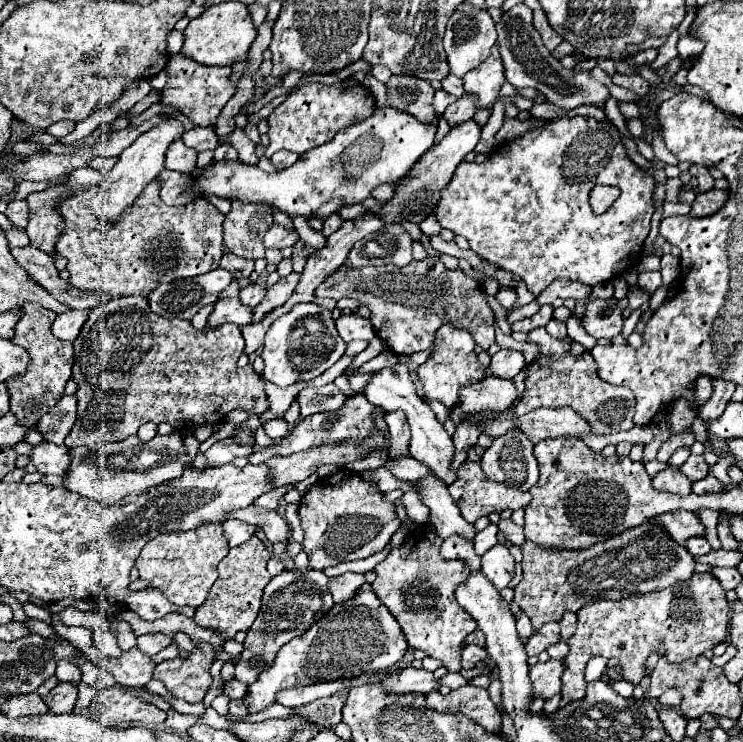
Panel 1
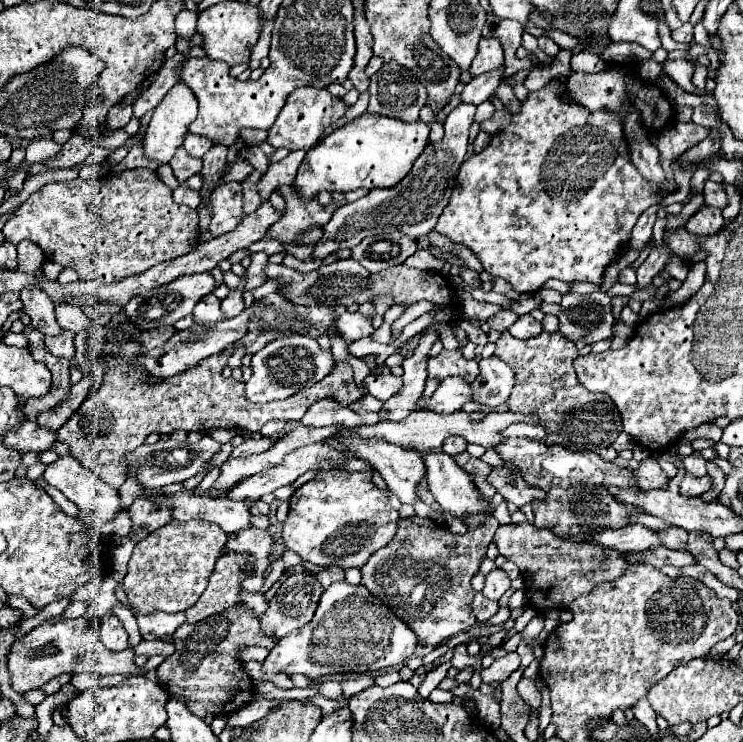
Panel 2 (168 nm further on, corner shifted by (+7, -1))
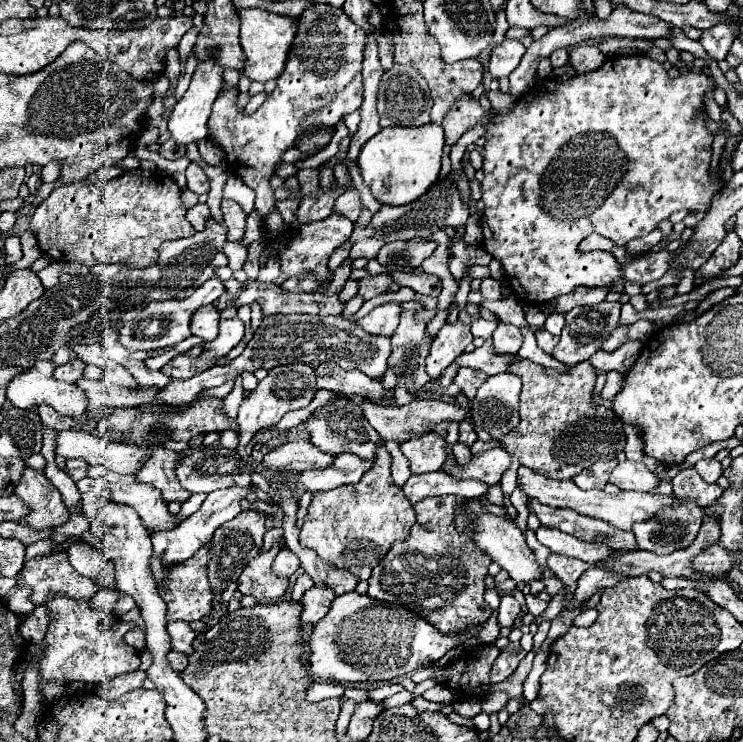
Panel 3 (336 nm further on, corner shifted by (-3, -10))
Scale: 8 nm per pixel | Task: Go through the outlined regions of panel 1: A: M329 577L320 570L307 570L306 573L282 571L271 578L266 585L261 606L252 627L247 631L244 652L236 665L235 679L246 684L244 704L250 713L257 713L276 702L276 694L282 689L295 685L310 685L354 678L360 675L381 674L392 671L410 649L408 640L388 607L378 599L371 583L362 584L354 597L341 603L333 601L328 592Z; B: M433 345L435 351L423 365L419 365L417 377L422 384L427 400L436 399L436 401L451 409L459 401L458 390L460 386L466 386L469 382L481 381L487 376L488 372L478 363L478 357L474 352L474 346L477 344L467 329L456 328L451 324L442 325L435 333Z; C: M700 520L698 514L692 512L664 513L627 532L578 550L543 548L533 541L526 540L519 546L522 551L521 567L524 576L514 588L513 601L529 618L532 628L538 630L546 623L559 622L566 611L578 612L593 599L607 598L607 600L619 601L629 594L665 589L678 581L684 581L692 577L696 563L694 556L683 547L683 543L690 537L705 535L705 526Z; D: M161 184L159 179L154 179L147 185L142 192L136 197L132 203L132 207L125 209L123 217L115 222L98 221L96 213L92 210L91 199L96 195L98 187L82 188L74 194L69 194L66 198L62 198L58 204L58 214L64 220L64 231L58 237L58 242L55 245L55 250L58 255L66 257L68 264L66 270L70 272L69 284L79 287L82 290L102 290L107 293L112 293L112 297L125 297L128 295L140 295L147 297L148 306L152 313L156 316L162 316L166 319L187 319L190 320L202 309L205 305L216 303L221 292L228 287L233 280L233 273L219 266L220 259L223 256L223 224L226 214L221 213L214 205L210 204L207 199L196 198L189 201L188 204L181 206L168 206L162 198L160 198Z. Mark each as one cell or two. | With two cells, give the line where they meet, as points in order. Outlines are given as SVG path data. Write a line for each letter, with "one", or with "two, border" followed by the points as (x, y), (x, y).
A: two, border (334, 602), (305, 632), (284, 644), (256, 680), (246, 685)
B: one
C: two, border (653, 520), (676, 543), (682, 545)
D: two, border (218, 267), (195, 276), (176, 278), (169, 282), (158, 284), (147, 296)

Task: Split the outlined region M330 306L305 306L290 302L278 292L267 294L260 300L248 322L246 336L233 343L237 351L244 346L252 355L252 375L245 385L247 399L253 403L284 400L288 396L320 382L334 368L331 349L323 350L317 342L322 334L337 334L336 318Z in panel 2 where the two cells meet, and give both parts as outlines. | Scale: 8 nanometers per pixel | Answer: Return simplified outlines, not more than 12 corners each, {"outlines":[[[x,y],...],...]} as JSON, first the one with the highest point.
{"outlines":[[[280,291],[261,298],[246,336],[254,355],[292,333],[337,334],[330,306],[297,305]],[[311,334],[265,343],[252,358],[248,400],[284,400],[335,364]]]}

